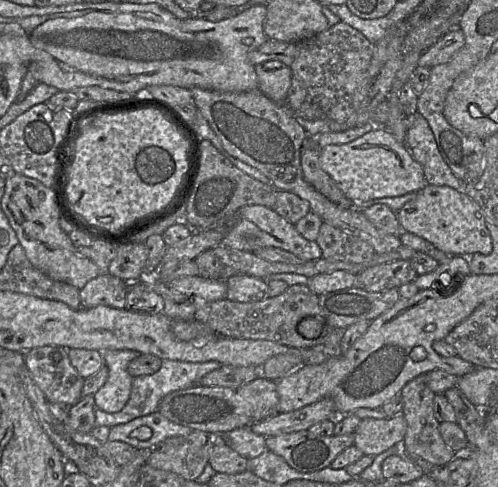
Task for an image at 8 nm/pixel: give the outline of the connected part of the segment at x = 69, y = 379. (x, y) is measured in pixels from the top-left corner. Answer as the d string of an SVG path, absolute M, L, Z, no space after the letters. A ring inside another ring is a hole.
M44 346L23 355L32 380L48 402L70 407L83 397L84 379L72 366L66 349Z

